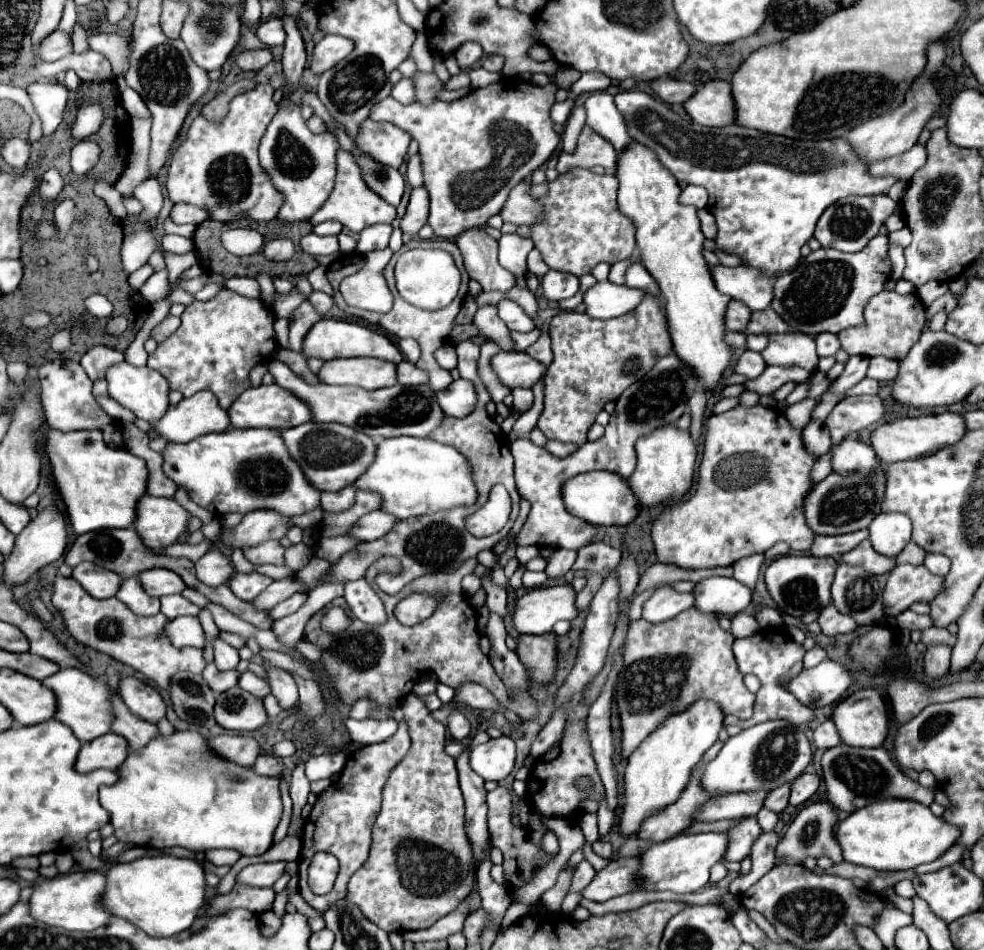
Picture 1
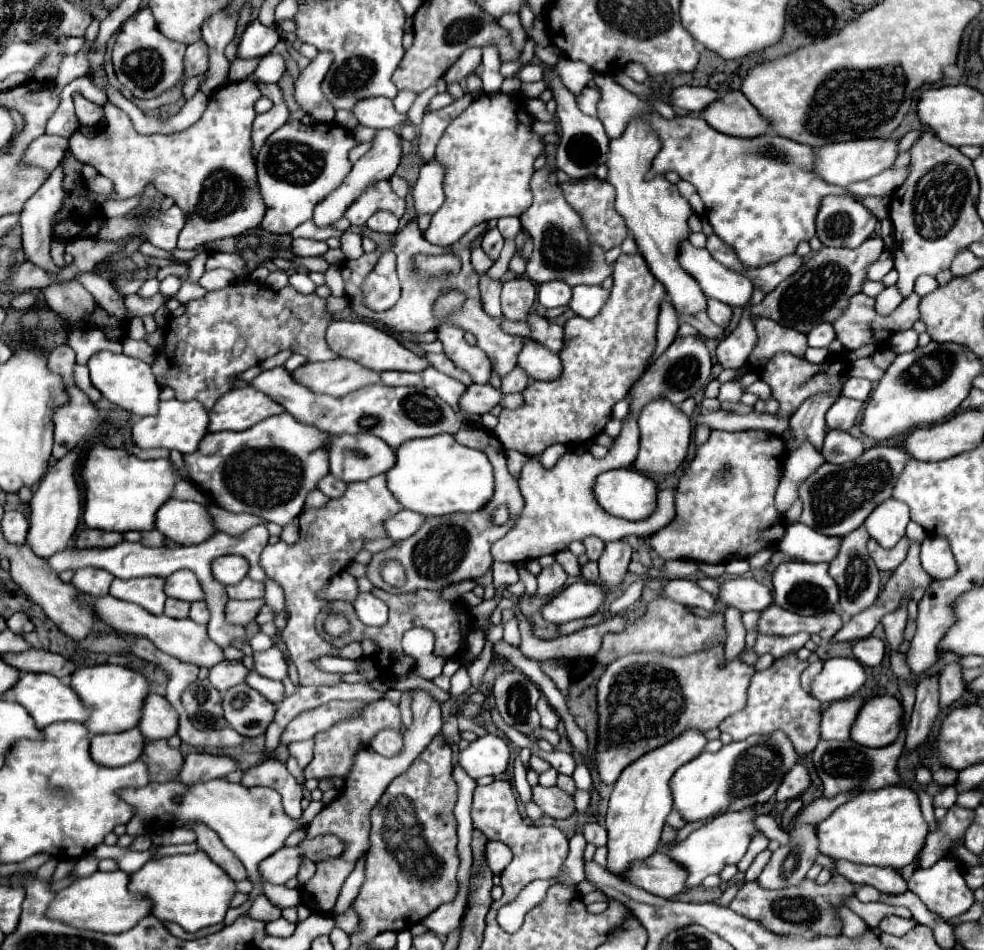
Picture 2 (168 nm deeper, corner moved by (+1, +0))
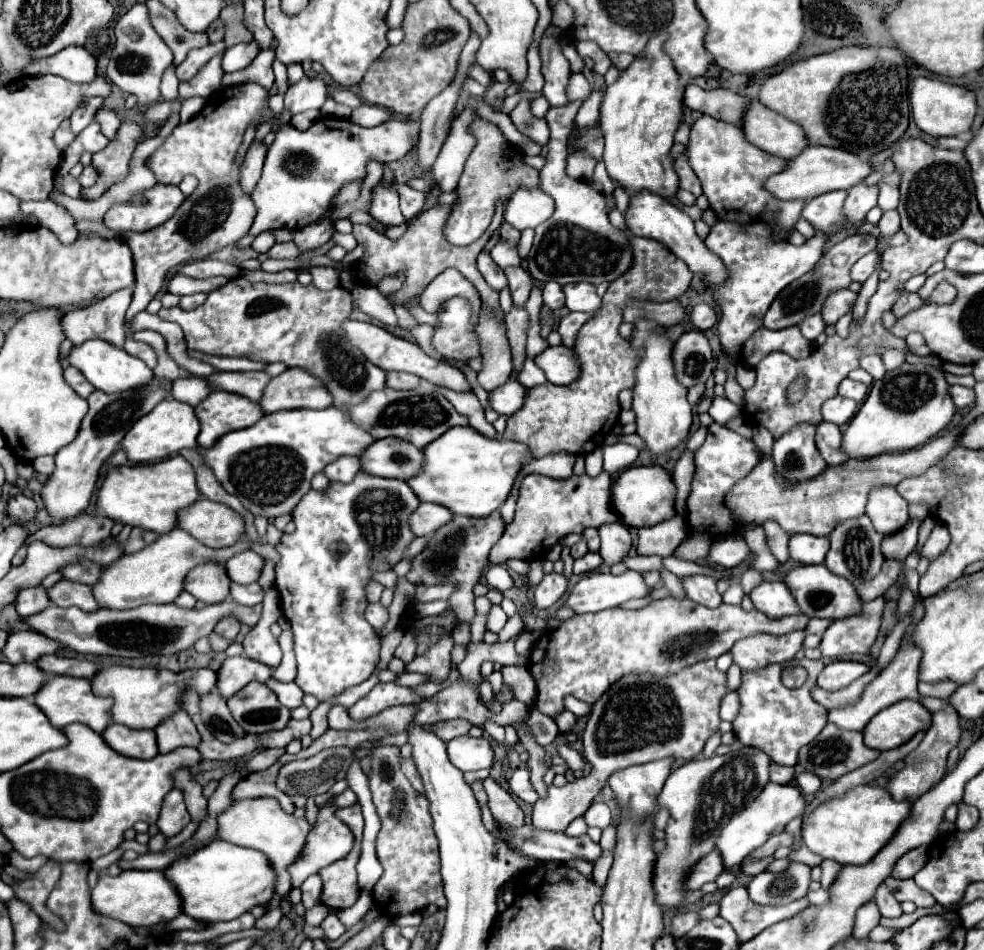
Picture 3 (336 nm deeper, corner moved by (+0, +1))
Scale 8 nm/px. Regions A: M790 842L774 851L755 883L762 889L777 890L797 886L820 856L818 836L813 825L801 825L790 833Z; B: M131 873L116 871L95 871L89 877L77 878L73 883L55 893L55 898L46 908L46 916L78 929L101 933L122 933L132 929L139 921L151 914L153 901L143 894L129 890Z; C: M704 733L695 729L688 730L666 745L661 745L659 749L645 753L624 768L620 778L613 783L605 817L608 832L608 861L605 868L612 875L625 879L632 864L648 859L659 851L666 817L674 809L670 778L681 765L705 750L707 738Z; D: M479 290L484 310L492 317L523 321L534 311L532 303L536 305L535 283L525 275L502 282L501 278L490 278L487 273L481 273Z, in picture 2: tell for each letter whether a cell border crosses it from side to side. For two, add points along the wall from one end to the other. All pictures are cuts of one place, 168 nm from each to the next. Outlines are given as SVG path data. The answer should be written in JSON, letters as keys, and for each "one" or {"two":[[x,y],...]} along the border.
{"A":"one","B":"one","C":"one","D":{"two":[[503,282],[500,292],[500,310],[503,315]]}}

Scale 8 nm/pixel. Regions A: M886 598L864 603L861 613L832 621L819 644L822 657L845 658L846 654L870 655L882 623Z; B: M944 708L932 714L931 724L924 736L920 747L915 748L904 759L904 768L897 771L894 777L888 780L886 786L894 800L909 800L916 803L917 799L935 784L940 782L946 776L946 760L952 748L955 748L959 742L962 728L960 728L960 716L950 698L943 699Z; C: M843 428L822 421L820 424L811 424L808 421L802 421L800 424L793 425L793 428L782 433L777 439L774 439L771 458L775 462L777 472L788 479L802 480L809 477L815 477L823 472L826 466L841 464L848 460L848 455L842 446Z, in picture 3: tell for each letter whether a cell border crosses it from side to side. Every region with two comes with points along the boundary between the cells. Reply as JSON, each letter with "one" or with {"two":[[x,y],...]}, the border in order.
{"A":"one","B":"one","C":{"two":[[817,425],[814,435],[815,445],[827,465]]}}

